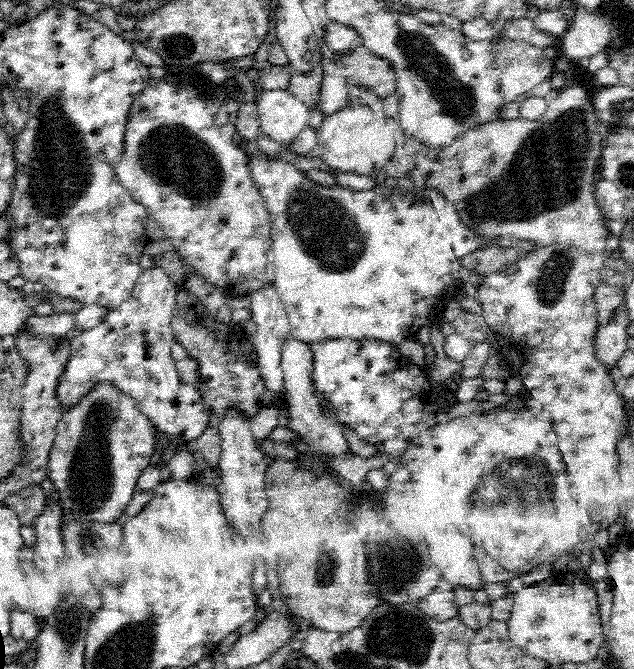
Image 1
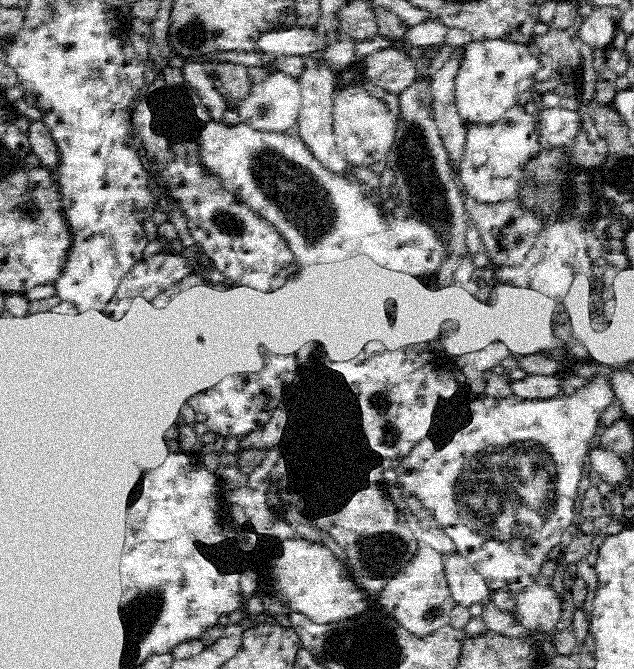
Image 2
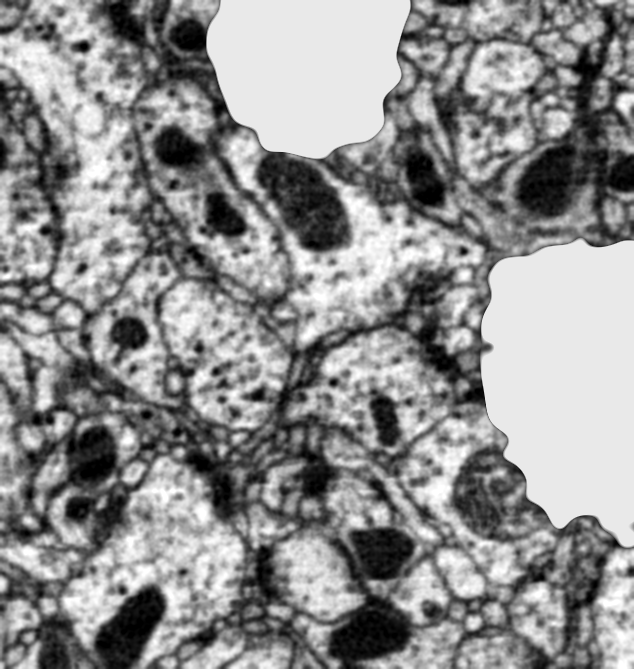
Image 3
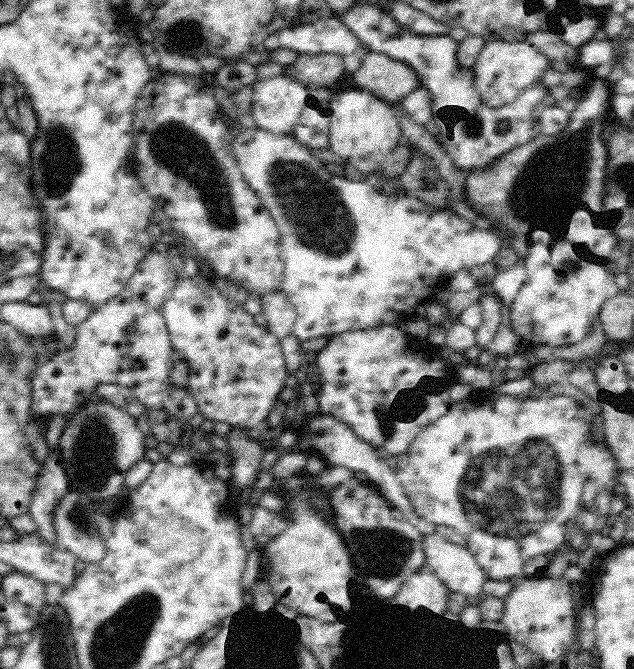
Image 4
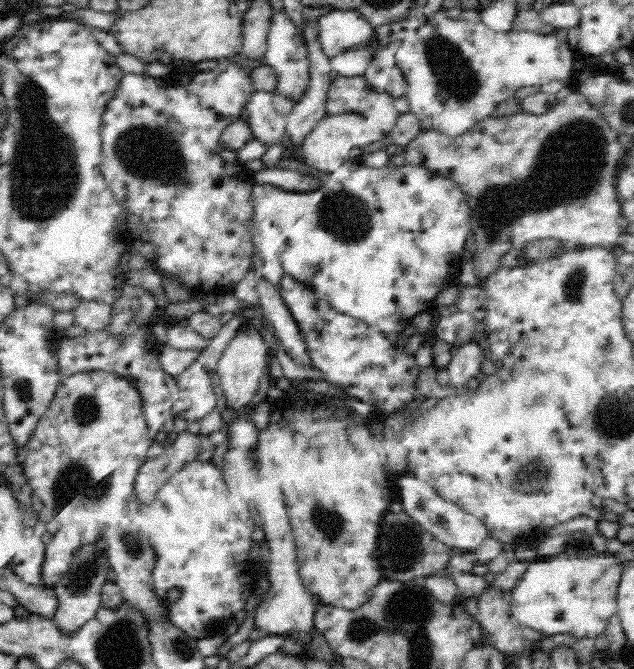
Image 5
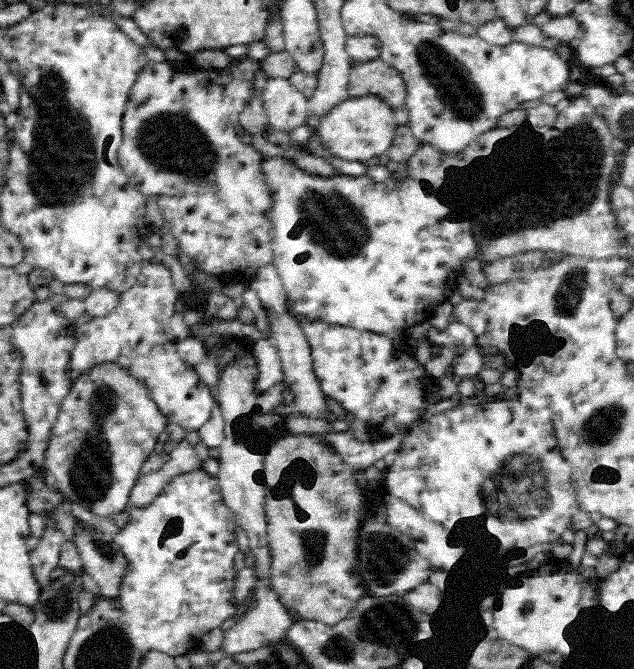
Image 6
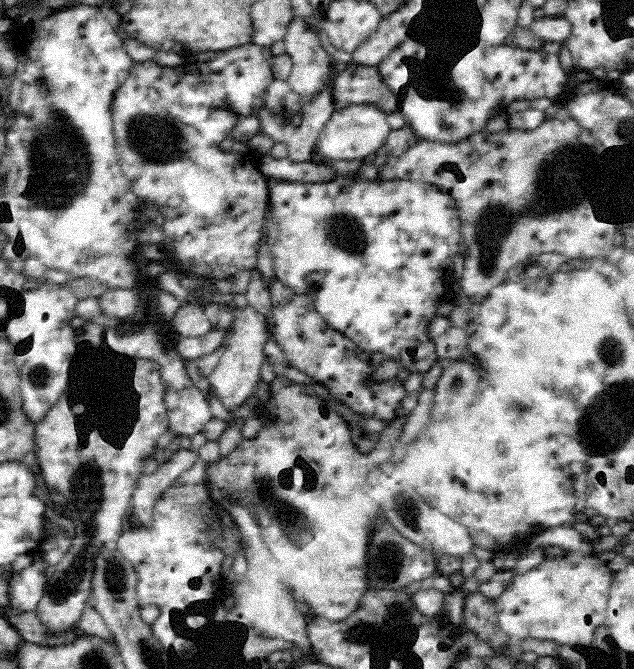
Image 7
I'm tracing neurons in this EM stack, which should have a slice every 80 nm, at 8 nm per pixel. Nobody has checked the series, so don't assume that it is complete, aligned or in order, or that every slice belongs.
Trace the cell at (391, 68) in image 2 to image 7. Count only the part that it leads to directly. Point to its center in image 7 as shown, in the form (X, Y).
(356, 85)

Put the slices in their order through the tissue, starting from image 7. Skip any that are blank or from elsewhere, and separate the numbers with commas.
7, 5, 6, 1, 4, 3, 2

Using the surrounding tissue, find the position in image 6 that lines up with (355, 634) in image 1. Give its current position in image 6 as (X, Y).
(342, 626)

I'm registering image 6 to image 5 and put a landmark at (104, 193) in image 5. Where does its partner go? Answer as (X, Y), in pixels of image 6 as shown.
(122, 178)

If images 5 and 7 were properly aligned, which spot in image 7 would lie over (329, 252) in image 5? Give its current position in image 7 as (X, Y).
(322, 268)

